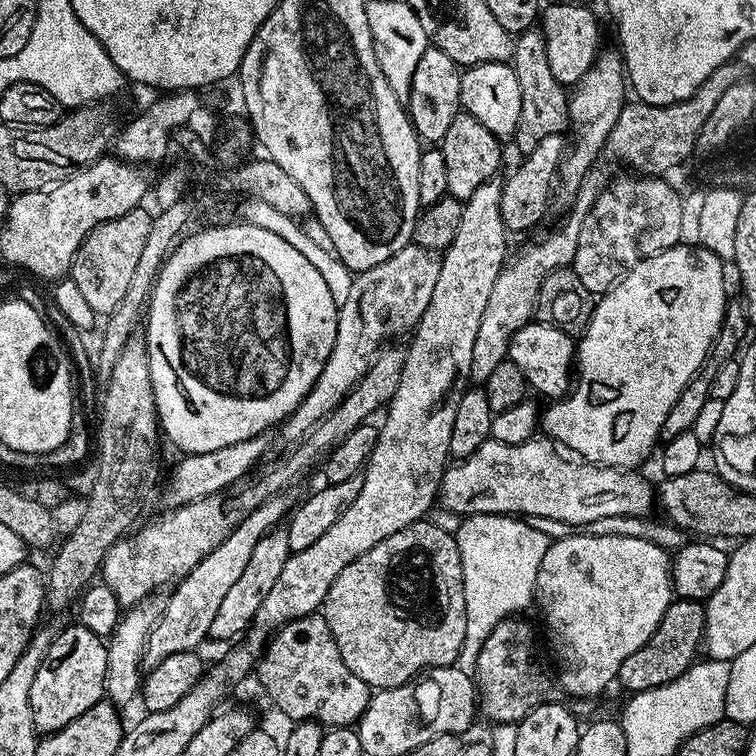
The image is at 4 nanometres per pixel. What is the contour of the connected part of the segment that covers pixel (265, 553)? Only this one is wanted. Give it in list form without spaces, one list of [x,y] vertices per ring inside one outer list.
[[[284,530],[267,532],[254,546],[250,553],[250,562],[246,562],[242,575],[234,581],[232,589],[222,597],[218,611],[214,614],[214,622],[210,622],[209,637],[214,641],[237,639],[251,625],[252,619],[258,614],[258,606],[262,606],[267,592],[272,589],[278,574],[282,574],[282,566],[286,566],[289,558],[288,534]]]

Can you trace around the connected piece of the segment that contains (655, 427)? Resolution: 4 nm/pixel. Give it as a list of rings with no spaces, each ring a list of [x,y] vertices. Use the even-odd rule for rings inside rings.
[[[687,242],[675,244],[672,248],[662,250],[634,266],[619,280],[610,291],[603,293],[595,301],[592,317],[589,318],[588,326],[579,337],[576,345],[576,363],[574,365],[574,383],[567,396],[563,400],[549,403],[542,412],[542,428],[557,444],[564,444],[570,450],[574,450],[579,456],[591,464],[605,464],[611,468],[627,468],[636,470],[641,467],[640,463],[652,452],[652,447],[660,440],[660,431],[670,408],[678,401],[678,396],[687,388],[693,376],[699,371],[708,357],[708,352],[719,334],[723,324],[724,312],[730,301],[730,295],[724,289],[725,261],[719,260],[710,249],[701,246],[691,248]]]

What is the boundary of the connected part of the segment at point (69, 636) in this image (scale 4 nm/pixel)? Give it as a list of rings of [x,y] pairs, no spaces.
[[[79,622],[73,628],[61,627],[58,638],[50,646],[38,674],[34,674],[34,686],[30,686],[32,721],[37,733],[47,734],[70,726],[74,718],[86,714],[90,706],[105,699],[106,644]]]

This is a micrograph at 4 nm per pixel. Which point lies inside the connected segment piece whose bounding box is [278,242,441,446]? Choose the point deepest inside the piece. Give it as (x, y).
(389, 299)

